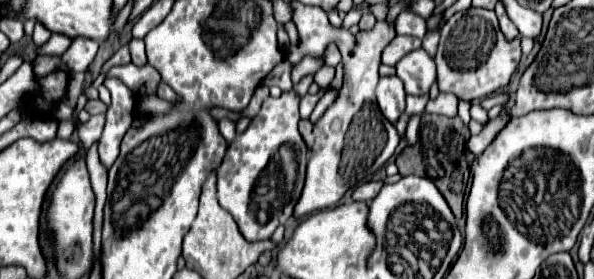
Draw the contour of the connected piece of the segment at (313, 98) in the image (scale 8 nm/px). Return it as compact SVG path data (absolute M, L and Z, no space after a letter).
M306 94L300 100L299 113L302 119L308 119L322 96Z

